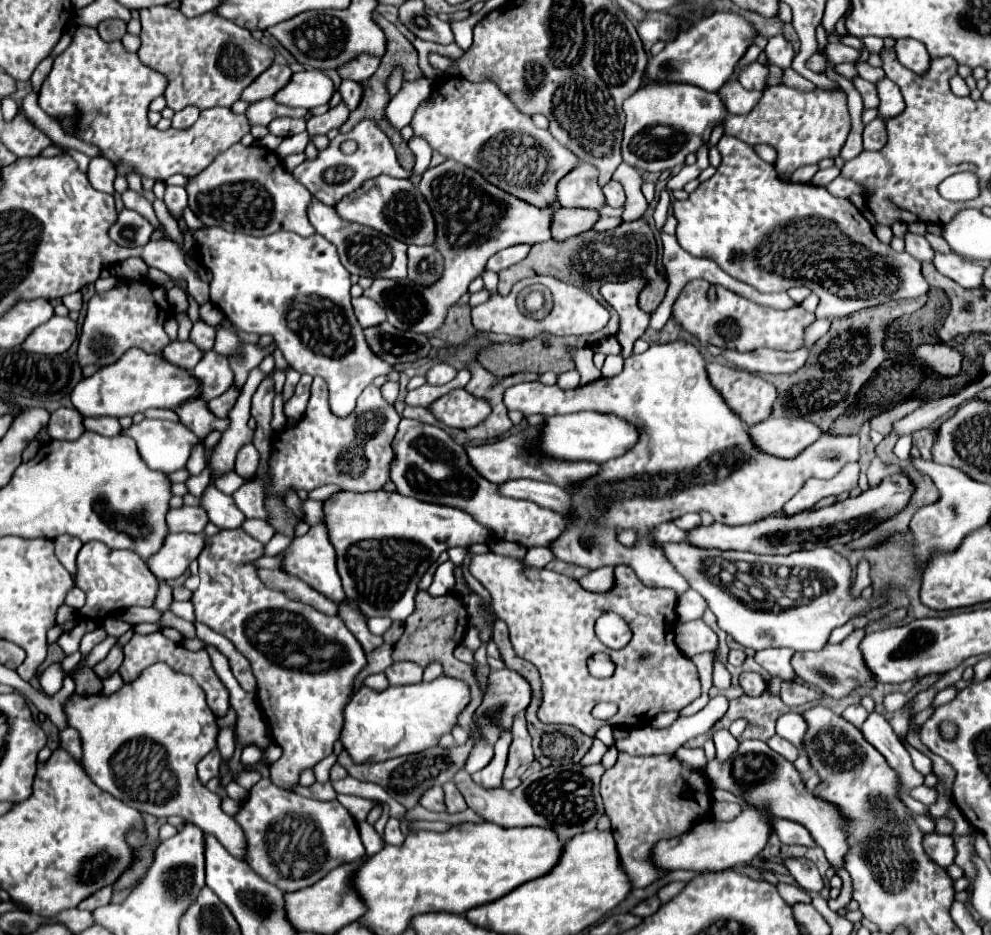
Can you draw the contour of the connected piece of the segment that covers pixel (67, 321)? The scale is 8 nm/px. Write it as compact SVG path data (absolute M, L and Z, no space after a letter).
M53 316L51 320L47 320L45 324L37 326L27 340L21 344L21 348L25 352L37 352L37 354L45 354L45 356L53 356L53 354L61 354L65 350L69 350L69 346L73 344L73 340L77 338L77 326L71 318L61 318L61 316Z

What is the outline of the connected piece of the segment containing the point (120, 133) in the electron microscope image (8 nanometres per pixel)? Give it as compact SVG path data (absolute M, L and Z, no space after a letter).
M77 26L77 30L73 32L71 44L67 46L65 52L61 52L55 58L53 70L49 72L49 76L45 78L45 82L41 86L39 106L49 116L75 114L77 116L75 136L99 146L103 156L115 164L115 170L119 176L125 176L131 170L137 170L141 176L153 178L153 180L167 180L173 174L183 174L189 178L197 176L211 164L211 160L215 160L217 154L227 150L231 144L237 144L249 132L251 126L249 126L247 116L235 114L229 108L203 110L199 120L187 130L169 128L169 130L161 132L161 130L149 126L149 122L147 122L149 104L151 104L151 100L155 100L157 96L161 96L165 92L165 86L167 86L167 80L159 78L159 74L155 70L141 64L141 60L135 54L127 52L121 42L105 42L105 40L101 40L97 28Z

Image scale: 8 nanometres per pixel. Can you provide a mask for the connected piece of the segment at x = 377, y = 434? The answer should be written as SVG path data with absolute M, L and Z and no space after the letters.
M315 378L311 384L311 398L305 410L305 416L277 432L273 438L273 452L269 458L269 482L259 476L247 480L239 490L233 492L237 508L247 518L262 519L268 522L269 512L265 508L267 496L277 496L285 500L289 490L311 492L323 484L337 484L341 490L351 492L369 492L379 490L389 480L389 464L393 460L391 440L397 432L401 416L391 404L383 400L377 386L367 386L357 400L355 410L349 418L341 420L329 410L327 402L327 384L321 378Z

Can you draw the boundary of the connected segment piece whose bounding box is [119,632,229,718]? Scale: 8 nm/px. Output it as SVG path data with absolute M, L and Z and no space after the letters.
M153 632L153 634L147 634L147 636L133 634L133 638L123 646L123 654L125 654L125 660L123 660L121 668L119 668L119 674L121 674L123 682L133 682L145 670L145 666L149 666L149 664L165 662L173 670L183 672L183 674L189 674L189 676L195 678L195 682L205 690L205 694L207 694L207 706L211 708L211 712L217 718L221 718L221 716L227 714L227 710L229 710L229 690L225 688L225 684L221 684L219 676L213 672L209 654L205 650L191 652L191 650L183 648L181 644L175 644L169 638L165 638L161 632Z

